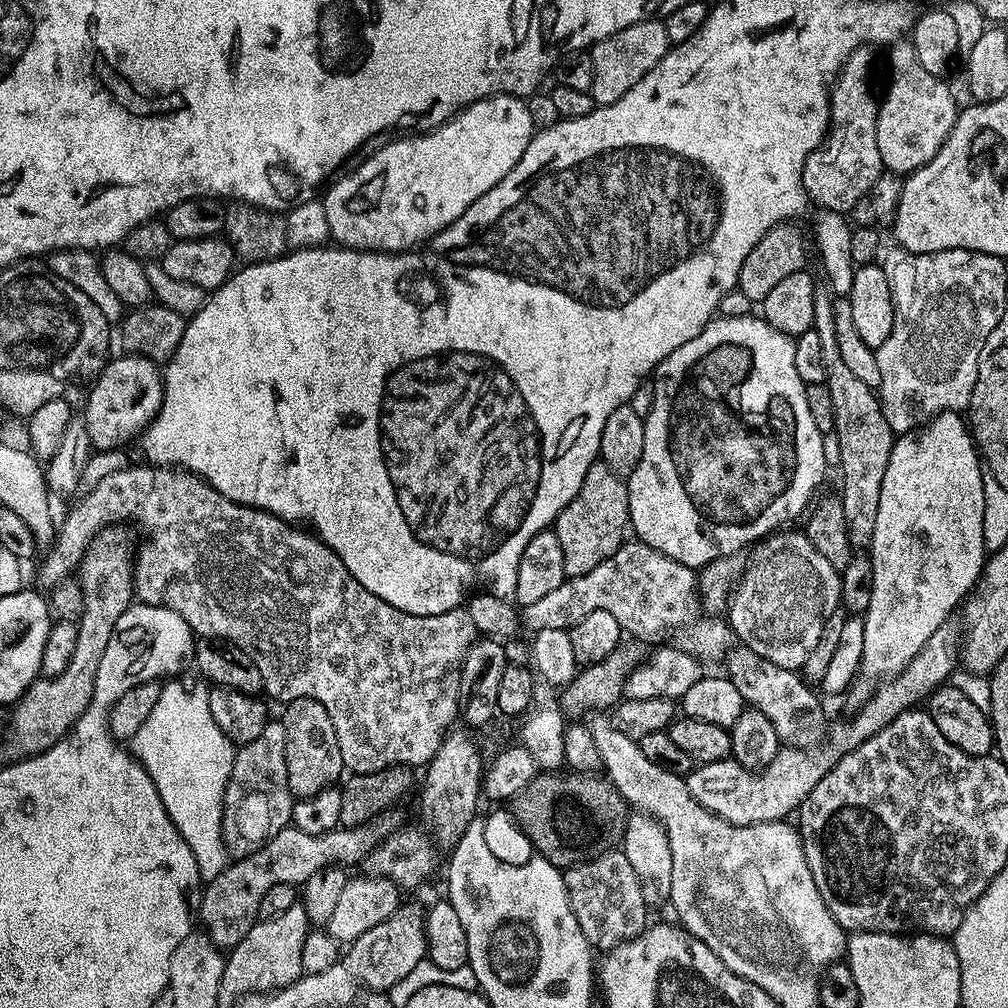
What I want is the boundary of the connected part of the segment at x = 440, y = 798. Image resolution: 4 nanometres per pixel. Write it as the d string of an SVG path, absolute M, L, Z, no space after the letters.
M456 726L445 732L444 740L426 765L428 773L424 776L424 793L420 796L420 808L429 824L434 827L433 835L436 834L441 839L438 839L439 847L445 850L455 848L462 834L466 834L470 822L477 819L476 799L481 799L482 796L480 752L472 741L473 733L460 728Z

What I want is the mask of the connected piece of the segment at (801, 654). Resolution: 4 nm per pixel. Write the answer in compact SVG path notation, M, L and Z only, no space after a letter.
M781 531L779 534L772 534L767 537L763 542L757 543L755 547L751 549L752 557L747 557L746 563L743 565L740 579L735 585L734 591L732 592L728 606L726 609L726 620L730 625L735 639L740 640L745 649L752 651L754 654L761 656L764 659L769 659L776 667L790 668L793 670L803 669L806 657L809 656L810 650L814 650L814 646L818 646L818 638L822 638L822 630L826 626L826 622L830 618L830 614L834 614L836 608L841 607L842 604L842 576L839 571L836 571L834 566L830 564L823 557L823 554L818 548L808 540L807 535L803 531L800 532L784 532Z

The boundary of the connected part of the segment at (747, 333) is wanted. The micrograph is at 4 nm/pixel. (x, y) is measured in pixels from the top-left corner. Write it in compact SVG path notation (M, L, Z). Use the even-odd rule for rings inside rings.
M759 315L752 316L749 320L733 320L730 316L722 316L709 320L708 327L701 330L698 338L682 342L682 346L678 346L674 354L667 356L656 367L654 379L651 381L654 386L654 406L650 414L644 417L646 442L642 442L642 458L638 458L638 466L634 466L632 473L626 477L628 518L631 531L634 530L640 535L637 536L639 543L649 544L654 550L693 570L699 570L723 556L735 552L743 553L749 546L755 545L758 538L767 537L773 530L779 529L780 520L792 520L796 512L803 513L804 504L811 505L817 495L815 488L820 484L820 472L822 473L822 434L818 426L810 422L810 409L804 401L806 385L802 378L796 376L794 370L795 343L790 342L790 337L786 334L774 330L774 326L768 325Z

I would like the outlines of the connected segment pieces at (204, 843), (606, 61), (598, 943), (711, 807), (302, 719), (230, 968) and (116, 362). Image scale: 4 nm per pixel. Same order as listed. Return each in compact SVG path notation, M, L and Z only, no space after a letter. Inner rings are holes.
M192 676L185 680L169 679L161 687L158 702L151 711L150 718L142 722L142 730L138 730L138 734L131 738L130 751L140 761L146 774L150 774L162 798L162 806L166 806L166 814L170 814L178 834L186 838L186 846L190 846L194 862L198 862L201 881L207 882L218 878L218 874L222 874L222 870L230 863L230 855L223 838L223 806L237 749L232 740L226 738L222 730L218 730L218 722L214 722L214 714L210 714L209 685L203 679Z
M660 18L626 26L626 30L618 30L605 40L599 40L592 45L590 51L594 62L594 82L591 90L593 105L618 102L618 98L622 98L622 94L626 94L626 90L630 90L634 82L650 74L650 70L658 66L658 62L668 52L669 47L666 26Z
M622 850L603 852L592 860L573 864L564 872L564 885L578 918L578 926L582 926L582 934L586 934L588 943L597 949L611 950L644 931L646 905L642 886Z
M784 746L777 752L768 767L755 774L734 758L719 760L693 767L686 779L692 797L713 816L720 816L726 822L738 826L769 824L771 820L784 820L795 813L802 801L822 782L822 778L833 765L824 752L807 756L795 747Z
M298 698L287 701L285 708L288 709L282 715L282 721L285 726L286 769L293 796L313 796L324 788L333 787L345 775L346 769L342 750L338 750L338 734L330 714L326 714L326 706L317 700Z
M297 902L286 910L286 914L278 914L278 918L260 920L227 953L224 961L224 973L220 983L220 999L227 1002L239 1001L253 992L270 992L277 988L285 988L305 975L302 966L302 946L310 931L308 915L303 903Z
M113 355L100 369L95 377L95 380L97 379L96 385L89 390L88 401L85 402L84 409L82 409L82 415L86 422L86 432L92 443L92 448L99 451L123 449L127 440L134 436L139 437L144 429L152 423L160 408L160 403L164 401L164 378L157 361L145 356L119 355Z

